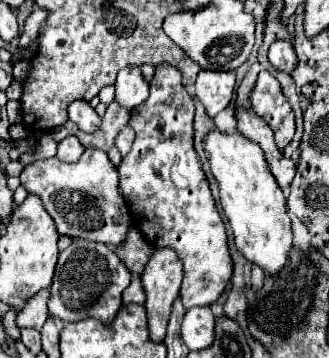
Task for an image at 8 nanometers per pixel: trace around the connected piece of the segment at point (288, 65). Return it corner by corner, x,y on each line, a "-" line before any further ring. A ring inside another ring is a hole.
276,40
268,50
268,60
278,72
292,74
298,66
298,56
294,46
288,40

